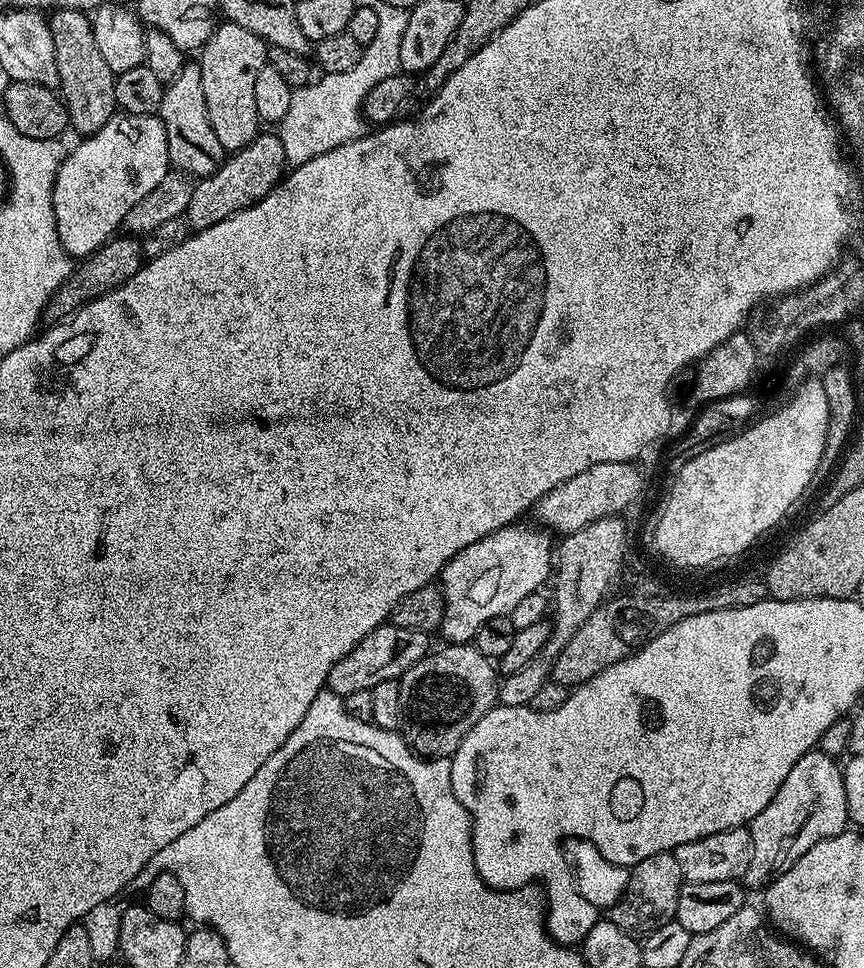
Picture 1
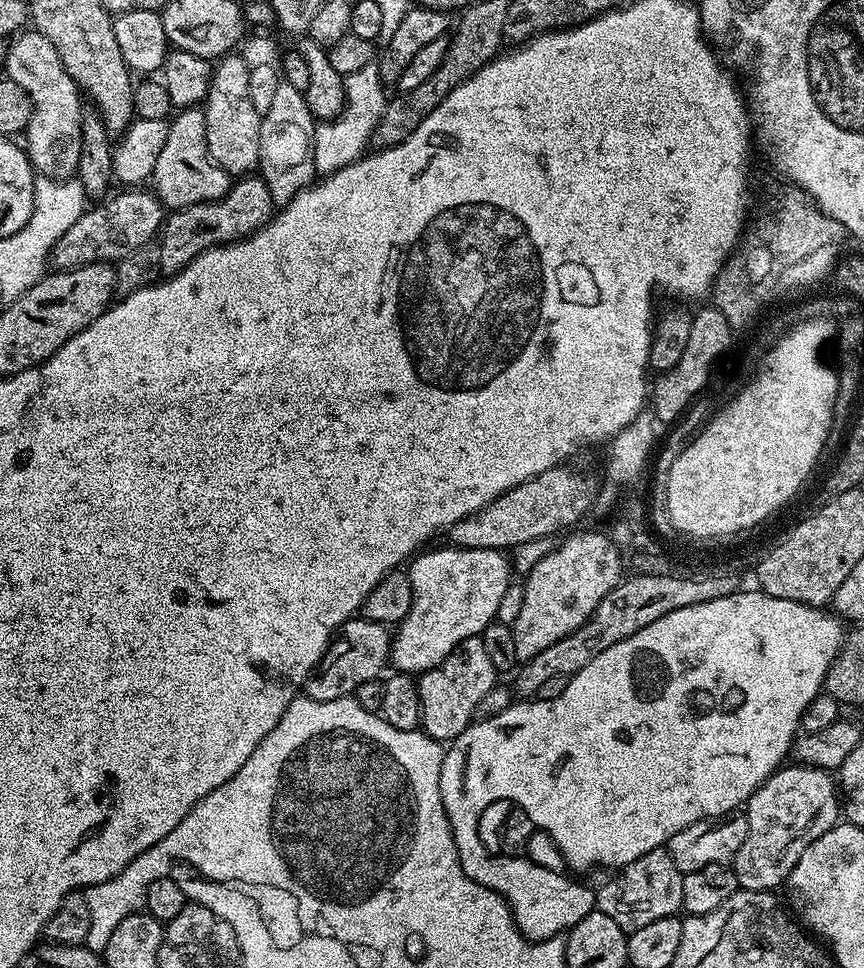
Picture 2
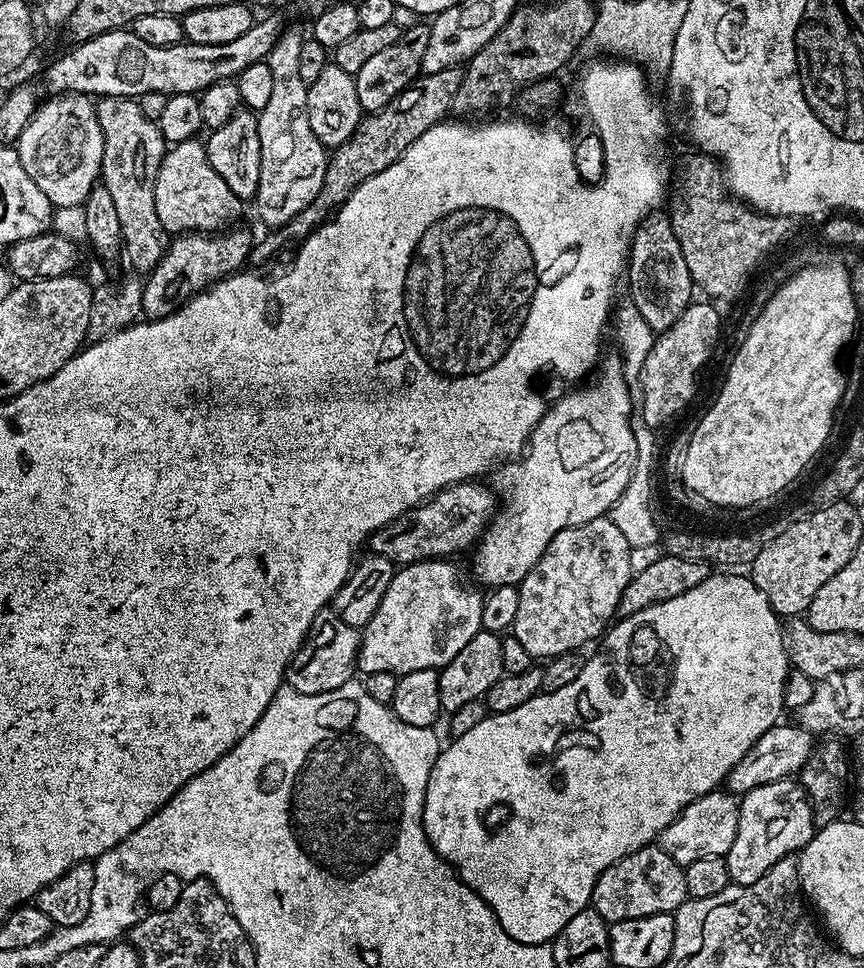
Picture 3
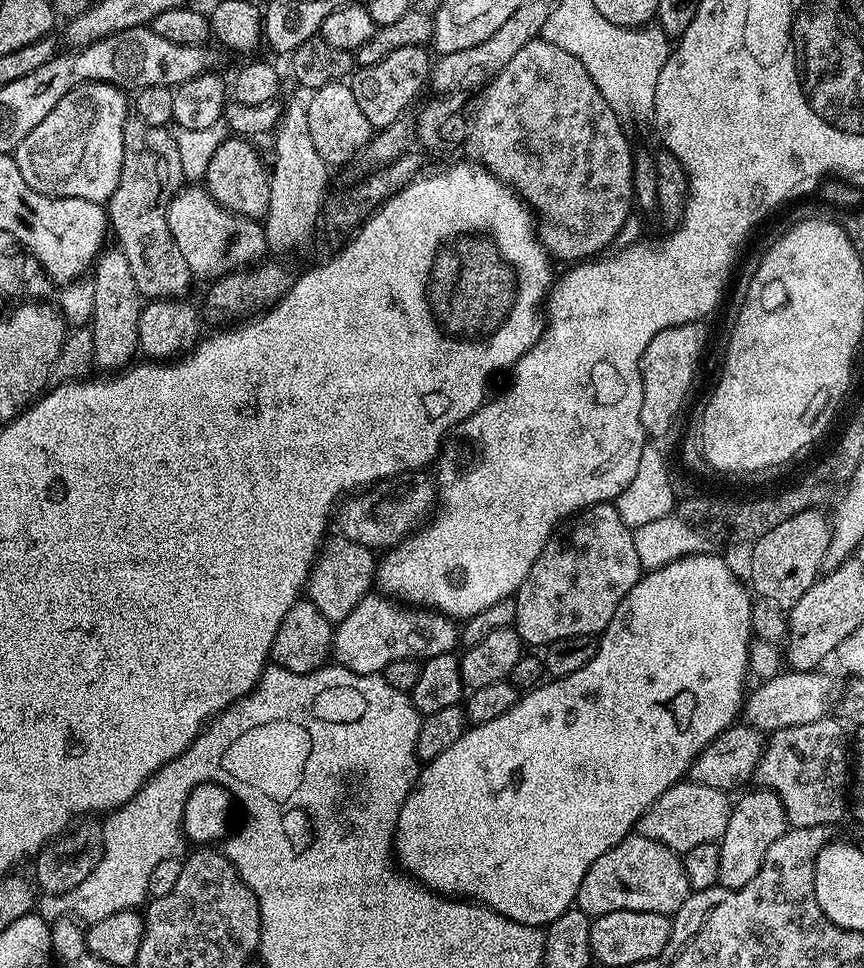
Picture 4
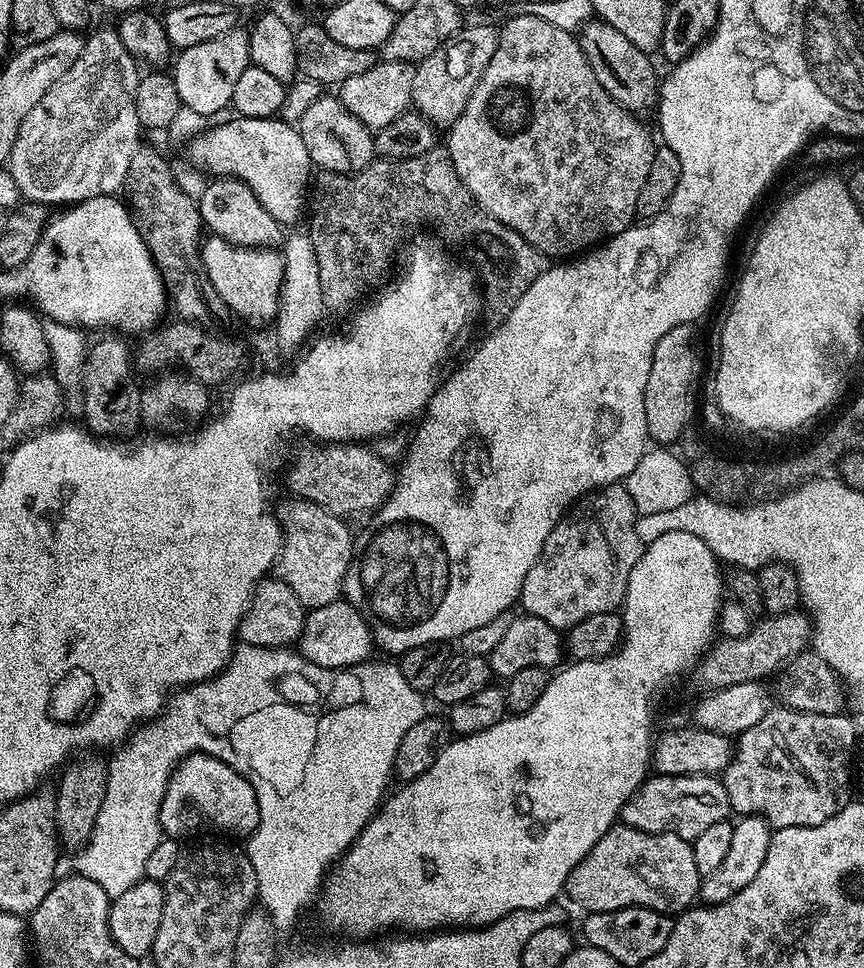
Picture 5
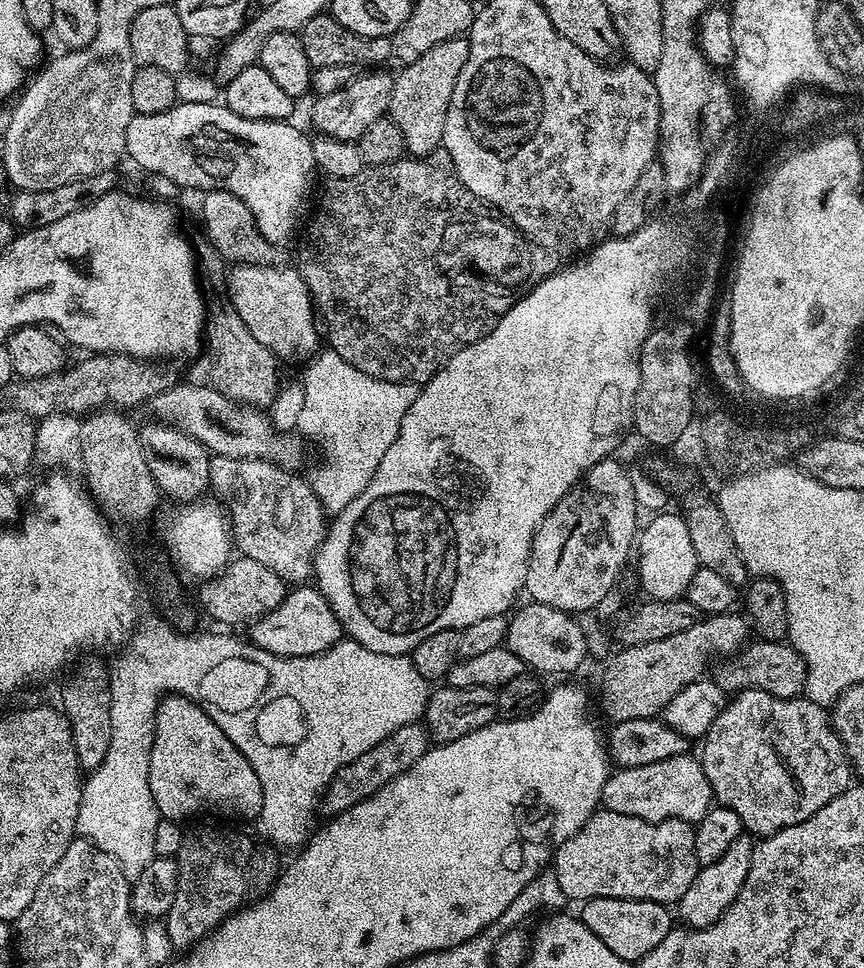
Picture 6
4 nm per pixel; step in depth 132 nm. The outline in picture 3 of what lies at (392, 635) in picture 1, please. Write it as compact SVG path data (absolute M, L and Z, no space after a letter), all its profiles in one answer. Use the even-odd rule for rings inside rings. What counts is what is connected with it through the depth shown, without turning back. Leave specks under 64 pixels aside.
M335 610L319 612L310 626L304 645L288 663L287 687L298 690L302 694L322 694L330 690L338 690L338 686L353 679L357 671L356 659L360 649L360 634L361 629L352 628L346 622L342 622L342 618Z

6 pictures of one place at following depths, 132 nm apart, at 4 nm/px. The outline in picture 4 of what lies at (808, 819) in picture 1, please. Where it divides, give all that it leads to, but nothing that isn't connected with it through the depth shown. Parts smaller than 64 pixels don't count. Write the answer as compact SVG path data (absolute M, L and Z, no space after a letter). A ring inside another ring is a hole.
M767 790L745 791L740 801L731 805L732 813L726 822L726 830L720 837L720 857L718 858L719 887L741 888L758 874L762 862L766 858L766 850L782 838L790 825L786 818L784 803L778 798L778 794Z

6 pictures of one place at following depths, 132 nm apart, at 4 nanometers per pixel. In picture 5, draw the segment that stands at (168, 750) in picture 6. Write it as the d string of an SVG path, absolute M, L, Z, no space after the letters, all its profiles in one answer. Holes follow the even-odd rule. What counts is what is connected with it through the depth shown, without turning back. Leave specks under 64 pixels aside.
M194 751L184 757L176 769L168 777L166 794L162 798L160 811L160 831L168 838L185 838L195 832L208 832L213 828L216 832L233 832L241 838L247 837L258 826L258 798L254 794L254 786L234 766L205 752Z

